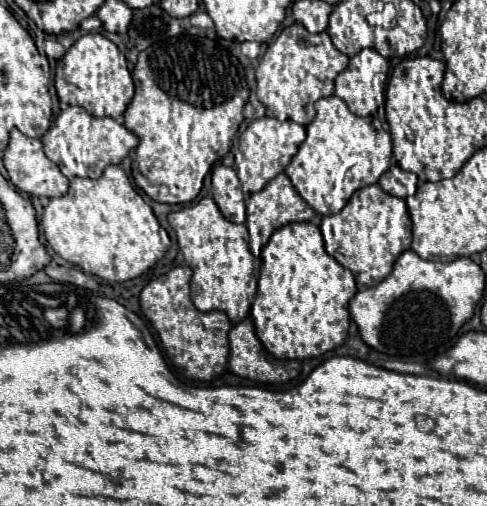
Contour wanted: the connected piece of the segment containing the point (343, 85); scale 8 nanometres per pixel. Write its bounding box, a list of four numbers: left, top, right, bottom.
[335,48,389,116]

